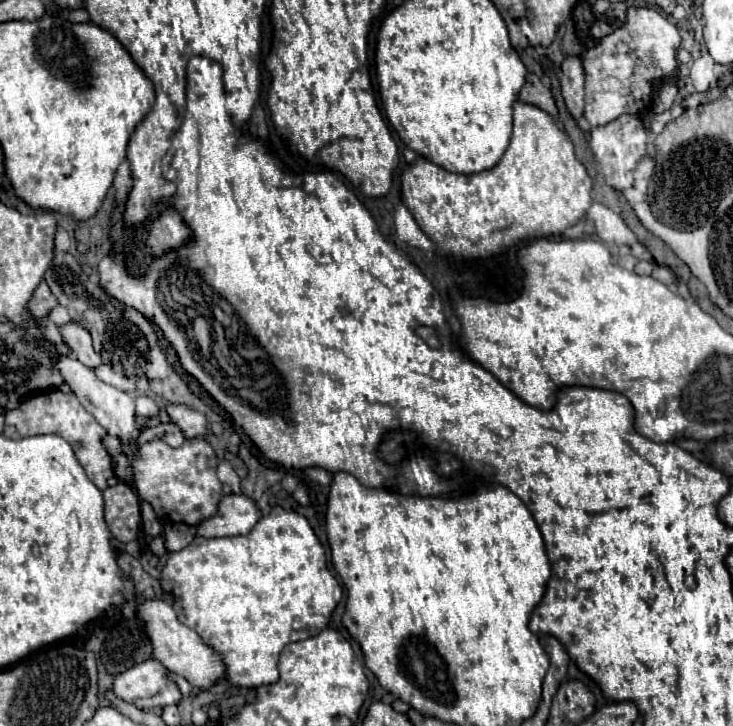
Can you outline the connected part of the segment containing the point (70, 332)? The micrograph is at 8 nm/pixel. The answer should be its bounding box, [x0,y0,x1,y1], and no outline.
[60,322,102,368]

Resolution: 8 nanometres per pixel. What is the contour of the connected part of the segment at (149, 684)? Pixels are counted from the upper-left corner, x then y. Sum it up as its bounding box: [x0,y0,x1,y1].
[114,658,182,710]

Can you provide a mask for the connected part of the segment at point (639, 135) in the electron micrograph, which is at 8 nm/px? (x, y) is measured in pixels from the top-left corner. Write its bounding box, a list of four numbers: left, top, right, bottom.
[590,114,648,192]

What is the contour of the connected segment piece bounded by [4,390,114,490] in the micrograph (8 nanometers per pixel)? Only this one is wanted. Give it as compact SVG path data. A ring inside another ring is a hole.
M52 390L52 392L30 398L28 402L20 404L16 410L8 410L4 436L26 438L28 434L56 434L56 436L62 436L66 442L70 442L70 446L76 452L78 462L84 466L88 478L92 478L92 482L100 490L104 490L108 486L106 484L108 478L114 476L112 458L102 446L102 438L106 436L106 430L92 418L92 414L88 414L84 410L84 406L78 402L78 398L74 394L64 394L62 390Z

